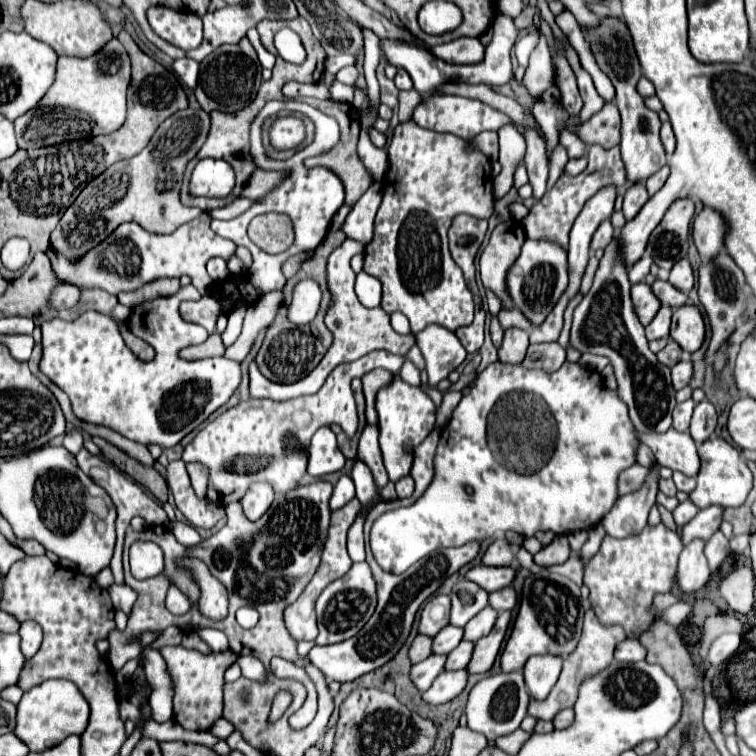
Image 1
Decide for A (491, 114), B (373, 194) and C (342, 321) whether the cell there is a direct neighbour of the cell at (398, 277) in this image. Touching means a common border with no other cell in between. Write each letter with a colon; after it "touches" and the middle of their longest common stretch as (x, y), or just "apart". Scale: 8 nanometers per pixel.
A: touches (439, 132)
B: touches (375, 214)
C: touches (384, 310)

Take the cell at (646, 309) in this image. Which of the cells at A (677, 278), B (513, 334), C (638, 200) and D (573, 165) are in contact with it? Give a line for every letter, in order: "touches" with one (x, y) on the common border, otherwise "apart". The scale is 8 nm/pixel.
A: apart
B: apart
C: apart
D: apart

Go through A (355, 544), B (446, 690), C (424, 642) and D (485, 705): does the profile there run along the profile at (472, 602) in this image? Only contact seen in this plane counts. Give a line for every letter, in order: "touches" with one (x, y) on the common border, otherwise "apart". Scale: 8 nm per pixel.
A: apart
B: apart
C: apart
D: apart

